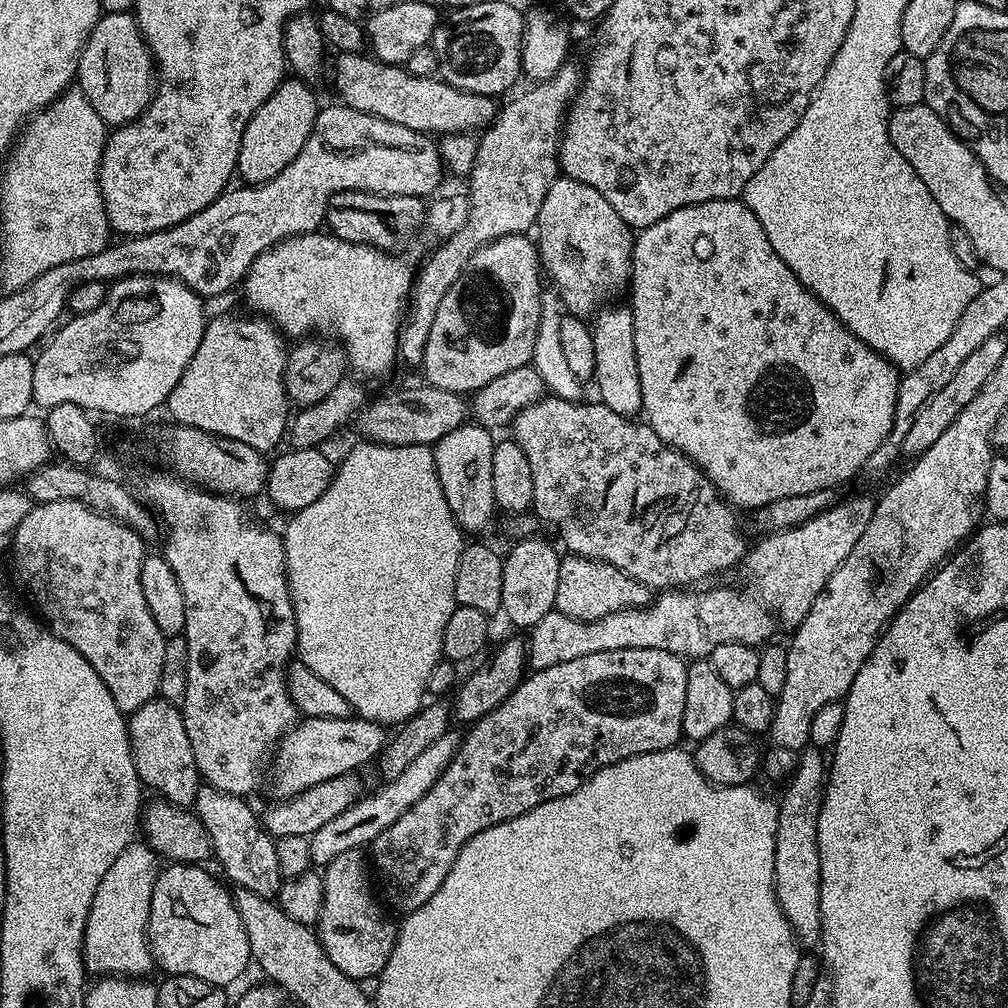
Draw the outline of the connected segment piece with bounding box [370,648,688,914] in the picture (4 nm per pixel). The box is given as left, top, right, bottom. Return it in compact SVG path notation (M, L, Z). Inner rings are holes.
M622 648L616 650L606 650L605 652L594 652L585 656L570 658L564 662L558 662L554 666L537 668L527 678L521 680L514 691L505 698L501 704L495 705L485 716L481 715L475 723L467 730L468 733L462 736L458 747L452 753L452 759L440 771L436 781L428 787L420 799L412 803L408 811L401 814L389 828L382 830L378 838L370 845L370 864L380 875L380 880L384 883L384 892L388 895L388 900L400 911L400 914L407 914L418 910L438 890L438 886L444 884L446 874L452 872L454 858L459 855L460 847L466 843L471 836L479 836L486 828L507 825L515 821L517 816L526 814L532 808L537 808L539 804L547 804L554 798L562 798L562 794L577 792L585 782L598 770L602 770L611 764L617 764L620 760L625 760L638 754L647 752L657 752L673 747L677 743L676 739L681 739L684 727L682 726L682 714L686 706L686 674L688 669L685 661L681 657L670 654L666 650L656 650L654 648Z

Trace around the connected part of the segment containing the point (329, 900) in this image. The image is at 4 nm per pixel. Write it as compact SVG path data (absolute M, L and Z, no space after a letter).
M361 849L346 850L344 854L338 854L323 869L323 892L321 894L320 915L318 921L318 939L324 948L330 962L334 964L350 979L364 982L367 976L379 977L381 969L384 968L390 956L390 950L396 941L397 929L392 928L384 921L384 912L376 905L372 892L368 889L368 872L366 867L366 856Z

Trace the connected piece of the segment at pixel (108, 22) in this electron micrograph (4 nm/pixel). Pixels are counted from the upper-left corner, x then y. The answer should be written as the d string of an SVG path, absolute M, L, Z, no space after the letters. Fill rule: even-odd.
M131 11L104 12L80 50L75 79L90 106L94 106L94 110L98 110L104 119L105 125L119 126L137 119L144 111L150 99L148 78L150 76L151 79L153 70L150 53L135 15Z

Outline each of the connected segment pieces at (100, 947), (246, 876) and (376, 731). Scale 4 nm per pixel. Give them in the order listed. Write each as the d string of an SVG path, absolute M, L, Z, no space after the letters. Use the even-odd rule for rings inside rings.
M133 842L114 858L114 863L94 894L90 914L84 931L84 963L89 969L94 968L98 974L108 974L110 970L120 970L122 974L142 974L148 967L153 967L152 953L148 947L148 919L150 918L150 898L154 894L154 882L158 871L158 856L144 842Z
M204 782L197 787L194 813L209 836L211 851L215 859L220 859L224 872L240 888L245 888L245 893L252 896L266 896L269 898L277 895L277 890L282 883L276 858L276 846L273 837L269 836L261 817L252 813L252 808L247 804L244 796L236 796L221 788Z
M309 716L301 721L297 728L289 727L275 745L277 748L276 761L272 764L272 792L277 796L277 801L289 801L307 788L313 788L318 782L355 772L367 760L374 759L383 748L385 751L385 729L373 721L359 718L339 720L329 716Z

